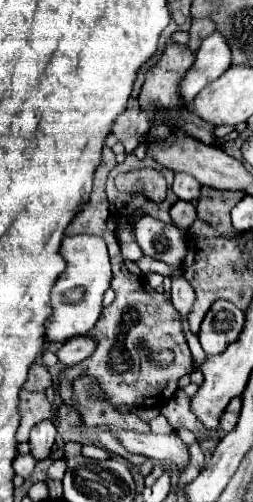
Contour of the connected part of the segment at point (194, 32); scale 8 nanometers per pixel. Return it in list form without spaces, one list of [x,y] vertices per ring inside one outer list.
[[[193,18],[193,24],[191,24],[191,30],[189,30],[191,40],[189,40],[187,46],[189,46],[193,52],[197,52],[199,46],[201,46],[201,42],[203,42],[203,38],[209,36],[213,30],[215,30],[213,20],[209,20],[209,18]]]

